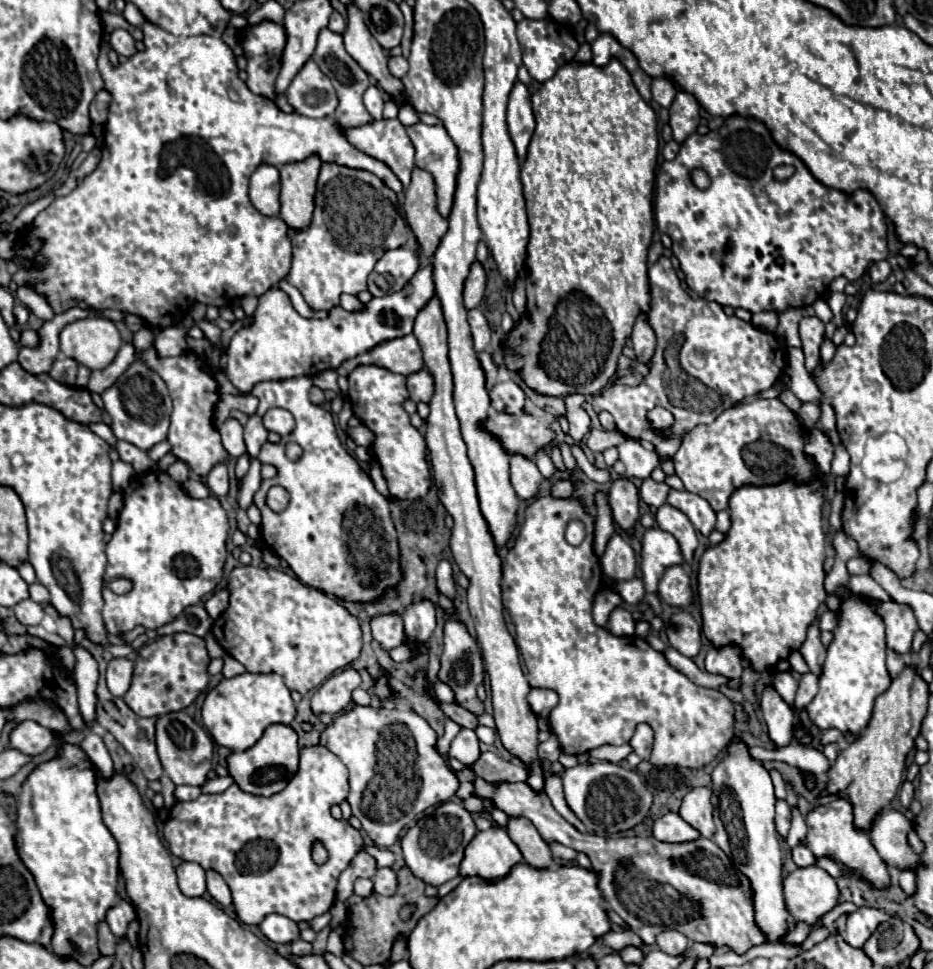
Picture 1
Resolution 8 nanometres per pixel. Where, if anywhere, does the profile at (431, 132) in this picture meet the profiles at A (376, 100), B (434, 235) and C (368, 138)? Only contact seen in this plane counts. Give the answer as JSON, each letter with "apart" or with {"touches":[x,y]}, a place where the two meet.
{"A":"apart","B":{"touches":[434,190]},"C":{"touches":[412,144]}}

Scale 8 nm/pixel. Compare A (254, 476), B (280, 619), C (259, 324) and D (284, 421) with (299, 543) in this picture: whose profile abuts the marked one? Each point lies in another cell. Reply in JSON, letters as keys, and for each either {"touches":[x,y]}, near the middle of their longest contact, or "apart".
{"A":{"touches":[256,491]},"B":{"touches":[315,588]},"C":{"touches":[278,379]},"D":{"touches":[286,410]}}

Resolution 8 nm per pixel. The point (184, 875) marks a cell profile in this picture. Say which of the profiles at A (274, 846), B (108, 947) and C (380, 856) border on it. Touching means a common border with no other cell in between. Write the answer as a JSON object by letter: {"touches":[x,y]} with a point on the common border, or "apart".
{"A":{"touches":[195,862]},"B":"apart","C":"apart"}

